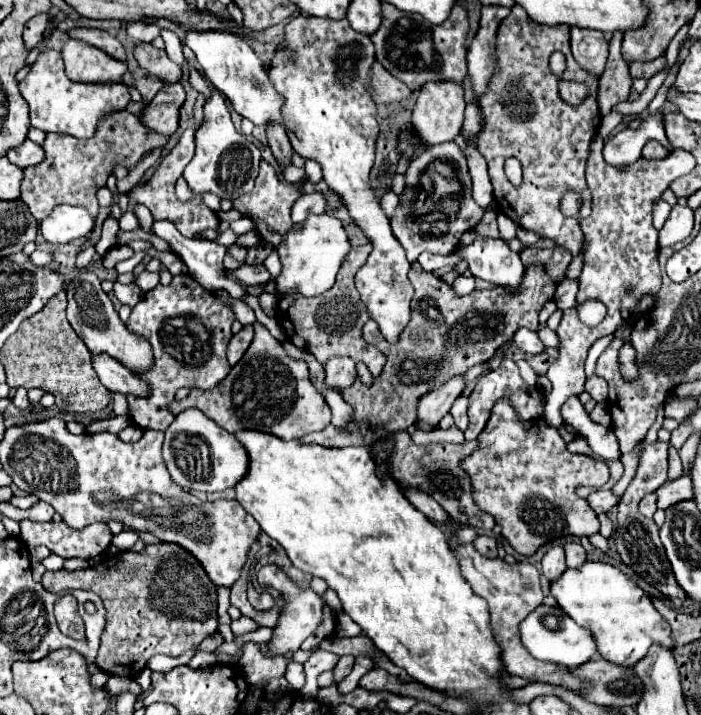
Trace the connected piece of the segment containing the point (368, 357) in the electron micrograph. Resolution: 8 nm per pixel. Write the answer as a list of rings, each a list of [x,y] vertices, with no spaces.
[[[369,243],[351,249],[349,255],[341,263],[335,285],[327,293],[317,295],[317,297],[303,297],[303,295],[297,295],[297,293],[295,295],[285,295],[277,303],[277,319],[279,319],[287,339],[295,347],[313,353],[319,363],[327,363],[327,359],[333,357],[333,355],[347,355],[355,361],[363,361],[369,367],[371,375],[377,377],[383,371],[385,355],[377,347],[371,347],[361,335],[363,323],[367,323],[371,317],[367,315],[367,309],[363,307],[363,301],[359,301],[359,293],[357,293],[355,283],[353,283],[355,271],[361,269],[369,251],[371,251]]]

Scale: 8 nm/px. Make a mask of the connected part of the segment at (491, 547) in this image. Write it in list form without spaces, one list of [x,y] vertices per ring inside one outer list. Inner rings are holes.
[[[479,535],[475,541],[475,547],[481,555],[485,557],[497,557],[497,541],[493,537],[485,537],[485,535]]]

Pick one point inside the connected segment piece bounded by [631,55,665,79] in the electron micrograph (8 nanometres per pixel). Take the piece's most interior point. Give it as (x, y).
(644, 70)

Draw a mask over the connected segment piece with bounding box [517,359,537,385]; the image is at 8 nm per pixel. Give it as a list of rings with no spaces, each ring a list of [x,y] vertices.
[[[517,361],[519,369],[521,369],[521,377],[527,381],[527,385],[535,385],[537,383],[537,373],[531,369],[531,365],[527,361]]]

